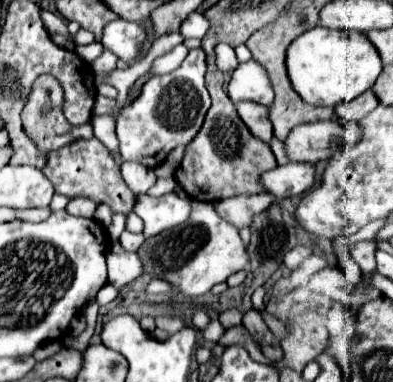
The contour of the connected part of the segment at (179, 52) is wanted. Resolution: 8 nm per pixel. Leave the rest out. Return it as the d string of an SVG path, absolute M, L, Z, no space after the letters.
M184 43L176 45L170 53L162 55L162 57L158 57L158 59L154 61L154 65L152 65L152 75L162 75L162 73L174 71L174 69L186 59L186 55L188 55L186 45L184 45Z

